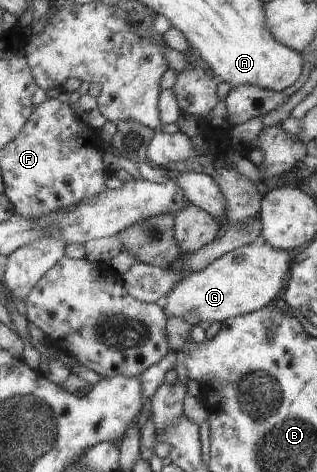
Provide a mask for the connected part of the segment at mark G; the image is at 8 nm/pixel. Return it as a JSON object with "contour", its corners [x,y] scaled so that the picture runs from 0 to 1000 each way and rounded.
{"contour":[[[814,498],[808,508],[707,536],[631,576],[577,589],[511,633],[505,650],[524,676],[549,672],[580,678],[593,661],[612,661],[637,682],[666,684],[700,684],[713,676],[820,657],[871,633],[918,547],[909,532],[858,525]]]}

